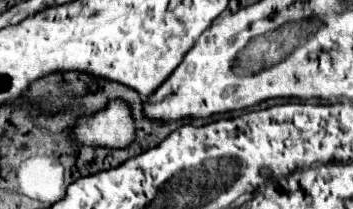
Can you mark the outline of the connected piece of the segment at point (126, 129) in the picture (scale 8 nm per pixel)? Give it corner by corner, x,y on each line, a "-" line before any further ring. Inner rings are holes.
109,104
105,110
90,116
79,115
72,129
75,144
103,144
111,148
125,148
135,138
135,122
131,118
131,110
127,104

